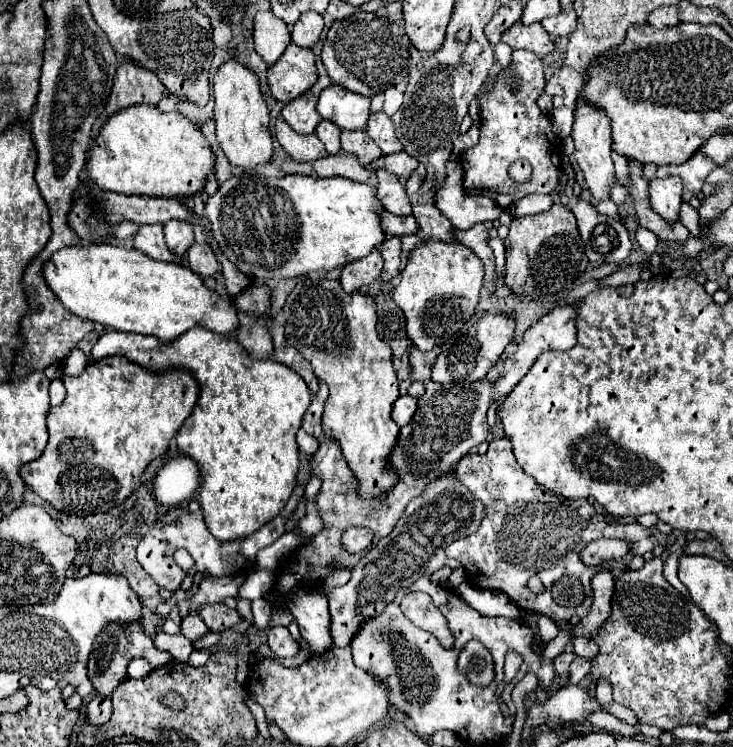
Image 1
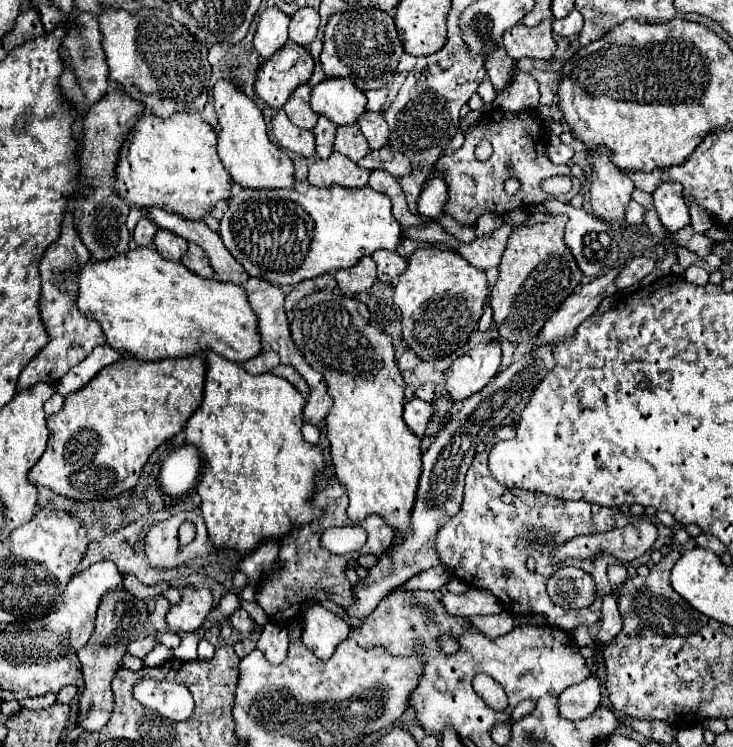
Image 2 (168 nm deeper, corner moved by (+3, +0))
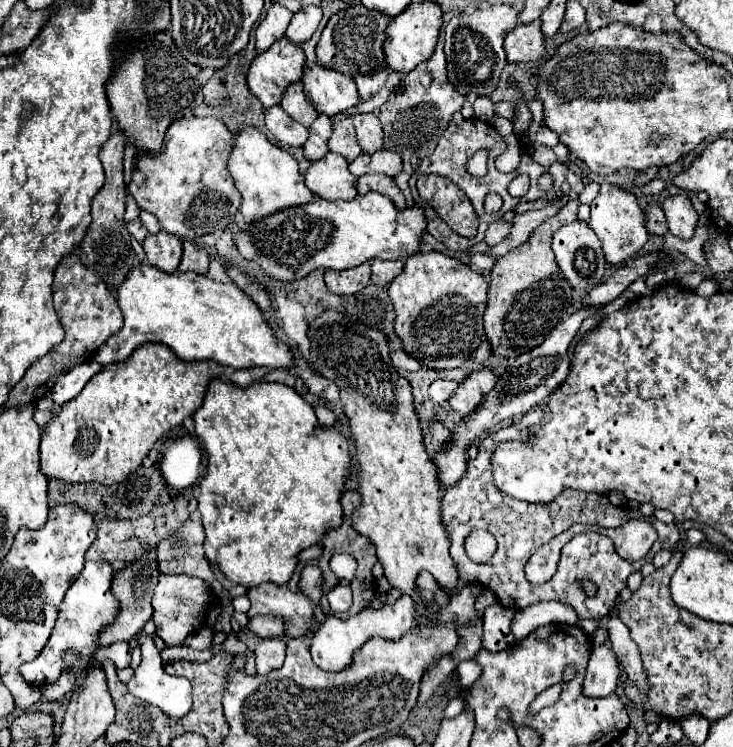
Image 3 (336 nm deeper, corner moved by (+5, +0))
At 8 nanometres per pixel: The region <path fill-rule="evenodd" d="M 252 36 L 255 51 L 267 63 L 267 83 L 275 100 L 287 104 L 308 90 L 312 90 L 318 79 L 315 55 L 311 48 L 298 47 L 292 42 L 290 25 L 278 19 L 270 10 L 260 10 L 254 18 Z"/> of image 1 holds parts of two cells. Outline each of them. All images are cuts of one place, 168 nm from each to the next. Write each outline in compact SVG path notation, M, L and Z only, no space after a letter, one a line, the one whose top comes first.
M270 10L256 13L252 36L255 51L267 66L274 65L292 43L290 25L278 19Z
M288 45L274 65L268 66L267 83L271 96L282 103L289 103L312 90L317 82L315 55L311 48Z

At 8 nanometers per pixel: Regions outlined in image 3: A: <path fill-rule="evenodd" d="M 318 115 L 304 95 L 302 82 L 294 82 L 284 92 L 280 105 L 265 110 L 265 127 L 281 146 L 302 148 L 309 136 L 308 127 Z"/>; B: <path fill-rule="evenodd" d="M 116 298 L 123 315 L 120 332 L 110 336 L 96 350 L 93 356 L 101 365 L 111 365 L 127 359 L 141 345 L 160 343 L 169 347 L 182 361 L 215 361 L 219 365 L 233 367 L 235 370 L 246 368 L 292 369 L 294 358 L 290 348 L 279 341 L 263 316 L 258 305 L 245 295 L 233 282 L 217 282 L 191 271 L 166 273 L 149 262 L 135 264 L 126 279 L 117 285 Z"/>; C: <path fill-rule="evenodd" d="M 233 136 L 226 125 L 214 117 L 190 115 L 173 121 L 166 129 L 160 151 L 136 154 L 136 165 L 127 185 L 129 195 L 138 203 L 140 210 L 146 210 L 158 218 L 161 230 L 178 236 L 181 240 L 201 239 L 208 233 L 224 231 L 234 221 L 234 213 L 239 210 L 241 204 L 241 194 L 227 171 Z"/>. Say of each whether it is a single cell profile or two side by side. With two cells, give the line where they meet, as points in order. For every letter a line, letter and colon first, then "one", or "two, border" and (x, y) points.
A: two, border (280, 104), (286, 112), (307, 128)
B: one
C: one

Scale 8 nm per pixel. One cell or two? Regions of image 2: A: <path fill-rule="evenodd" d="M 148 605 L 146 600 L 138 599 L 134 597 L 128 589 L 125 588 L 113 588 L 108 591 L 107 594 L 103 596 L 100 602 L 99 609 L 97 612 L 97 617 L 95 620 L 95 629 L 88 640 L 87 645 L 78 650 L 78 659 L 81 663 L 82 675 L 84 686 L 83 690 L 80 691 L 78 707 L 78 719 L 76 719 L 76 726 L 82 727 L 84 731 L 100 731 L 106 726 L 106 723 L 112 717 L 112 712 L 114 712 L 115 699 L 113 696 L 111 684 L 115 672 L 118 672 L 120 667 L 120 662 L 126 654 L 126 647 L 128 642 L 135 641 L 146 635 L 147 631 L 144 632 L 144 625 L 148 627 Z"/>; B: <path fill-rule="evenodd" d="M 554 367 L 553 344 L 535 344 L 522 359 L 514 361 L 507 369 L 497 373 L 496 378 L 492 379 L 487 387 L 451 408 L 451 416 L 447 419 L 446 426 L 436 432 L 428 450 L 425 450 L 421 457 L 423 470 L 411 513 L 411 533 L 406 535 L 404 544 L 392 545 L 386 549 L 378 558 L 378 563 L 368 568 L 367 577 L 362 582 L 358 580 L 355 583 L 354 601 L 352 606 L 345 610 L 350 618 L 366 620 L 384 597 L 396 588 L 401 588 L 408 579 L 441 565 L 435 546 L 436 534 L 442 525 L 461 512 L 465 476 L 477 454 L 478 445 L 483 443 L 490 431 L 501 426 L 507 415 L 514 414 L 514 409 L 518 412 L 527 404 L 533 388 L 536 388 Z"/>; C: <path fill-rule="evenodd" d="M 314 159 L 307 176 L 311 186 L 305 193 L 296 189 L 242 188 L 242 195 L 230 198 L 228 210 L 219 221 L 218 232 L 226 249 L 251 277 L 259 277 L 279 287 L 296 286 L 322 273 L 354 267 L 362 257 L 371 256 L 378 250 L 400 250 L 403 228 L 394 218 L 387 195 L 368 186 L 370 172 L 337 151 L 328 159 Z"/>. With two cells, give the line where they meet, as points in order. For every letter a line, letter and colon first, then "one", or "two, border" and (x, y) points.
A: one
B: one
C: two, border (311, 186), (328, 187), (336, 184), (350, 189), (360, 188), (364, 185), (367, 186)

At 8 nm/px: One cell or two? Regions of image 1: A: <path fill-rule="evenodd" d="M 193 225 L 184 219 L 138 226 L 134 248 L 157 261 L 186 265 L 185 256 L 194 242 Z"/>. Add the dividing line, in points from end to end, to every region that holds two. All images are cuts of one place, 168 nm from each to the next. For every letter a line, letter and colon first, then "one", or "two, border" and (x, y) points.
A: two, border (164, 224), (164, 241), (173, 252), (184, 258)

